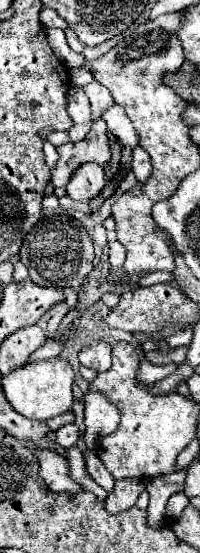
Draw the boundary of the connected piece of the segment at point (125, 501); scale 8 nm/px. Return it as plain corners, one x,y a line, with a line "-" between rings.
123,479
115,483
115,491
111,491
105,499
105,507
109,513
121,513
125,509
131,509
139,497
139,493
145,489
143,481
135,479

